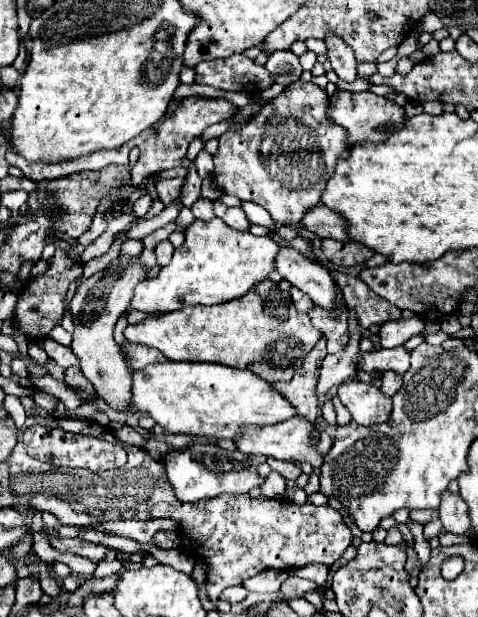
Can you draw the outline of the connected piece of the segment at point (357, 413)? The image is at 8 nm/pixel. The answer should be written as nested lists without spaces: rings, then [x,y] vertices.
[[[350,380],[340,384],[338,398],[352,414],[352,420],[362,426],[372,426],[390,420],[392,398],[386,396],[378,386]]]

